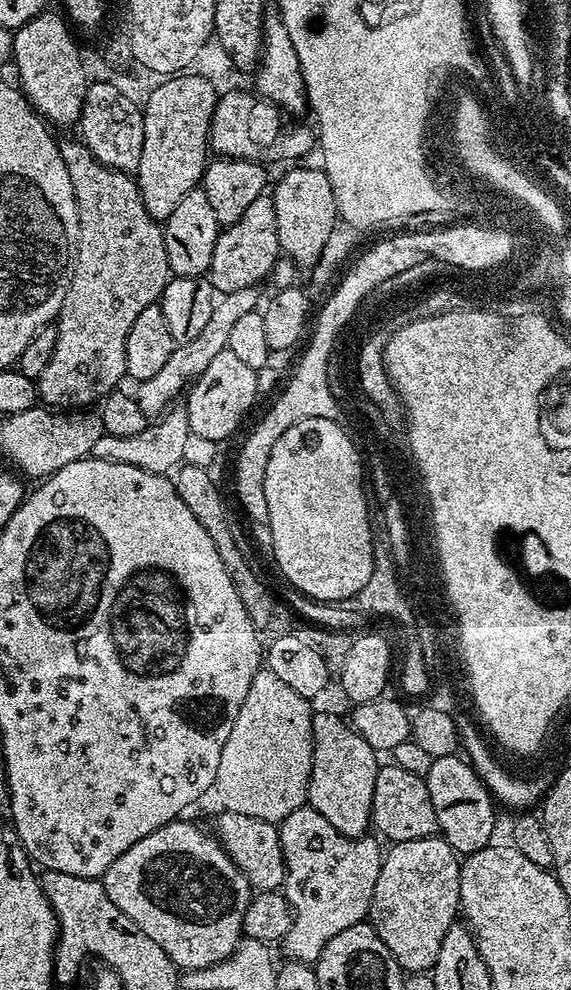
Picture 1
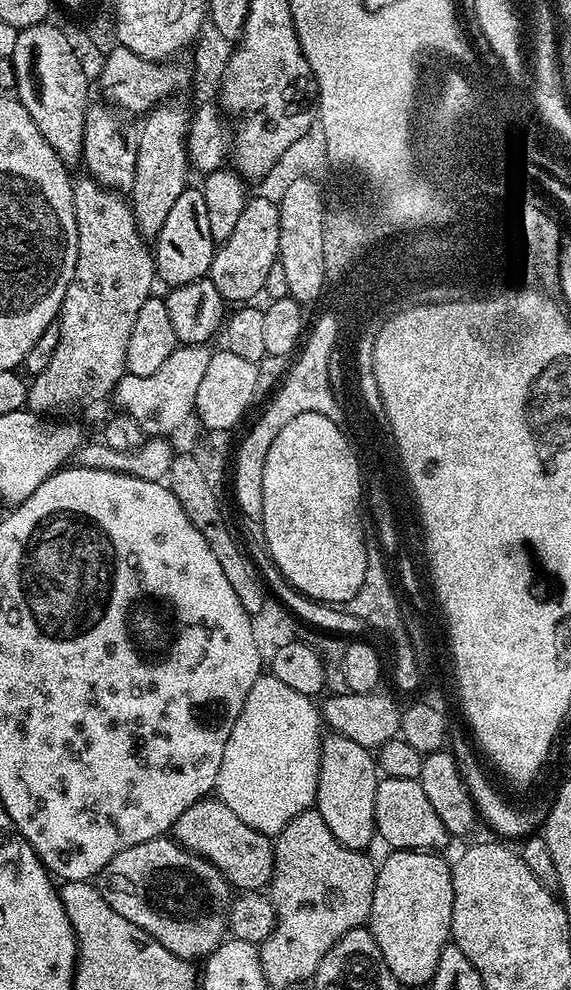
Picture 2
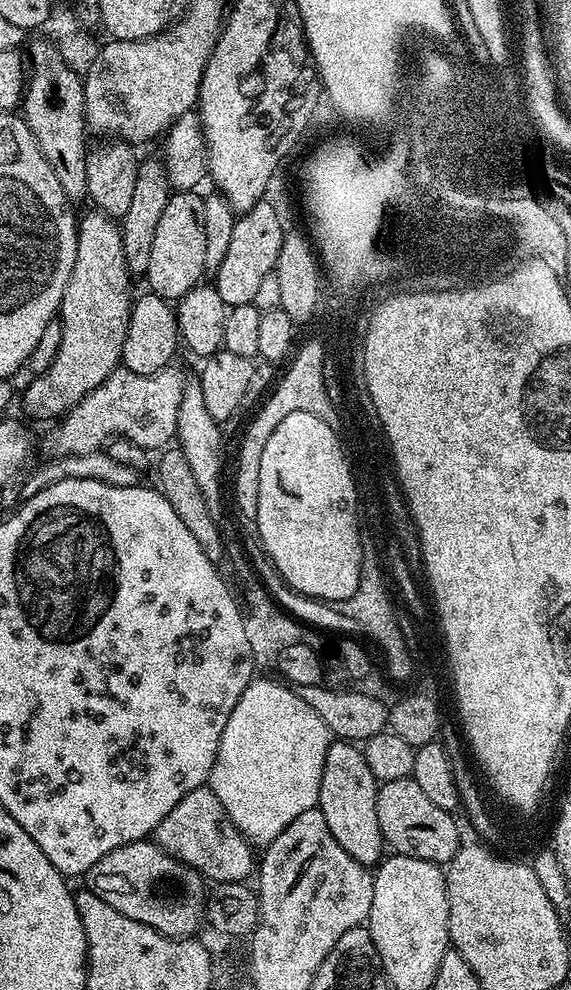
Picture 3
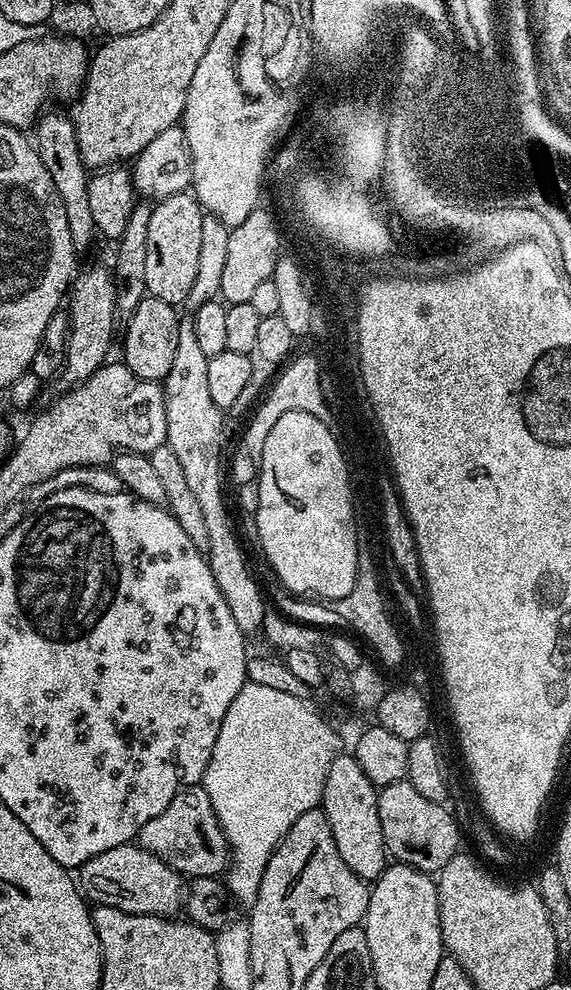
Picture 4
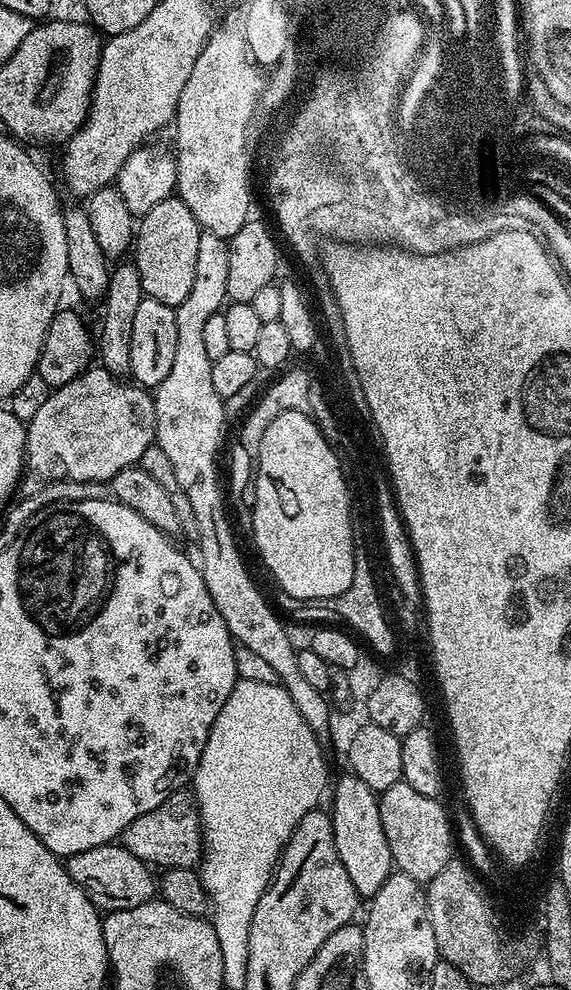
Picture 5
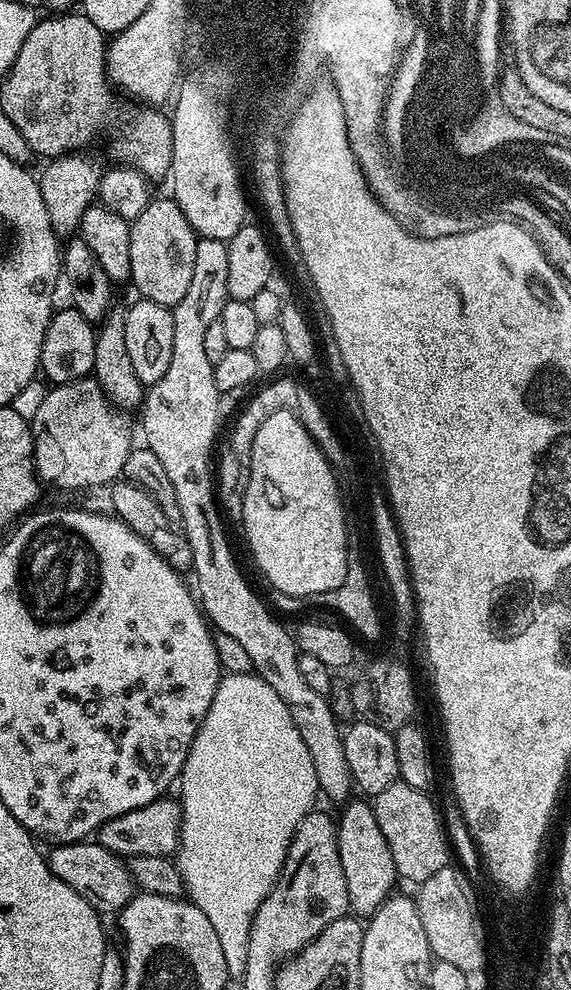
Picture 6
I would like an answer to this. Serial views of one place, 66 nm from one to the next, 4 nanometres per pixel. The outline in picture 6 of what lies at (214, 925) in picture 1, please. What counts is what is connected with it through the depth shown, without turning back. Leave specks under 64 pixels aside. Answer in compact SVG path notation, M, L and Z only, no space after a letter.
M77 842L74 844L56 844L53 852L47 853L46 859L50 870L70 890L74 890L90 906L101 914L119 913L121 908L125 908L134 895L134 881L128 872L128 865L115 852L106 850L101 844L95 842Z

